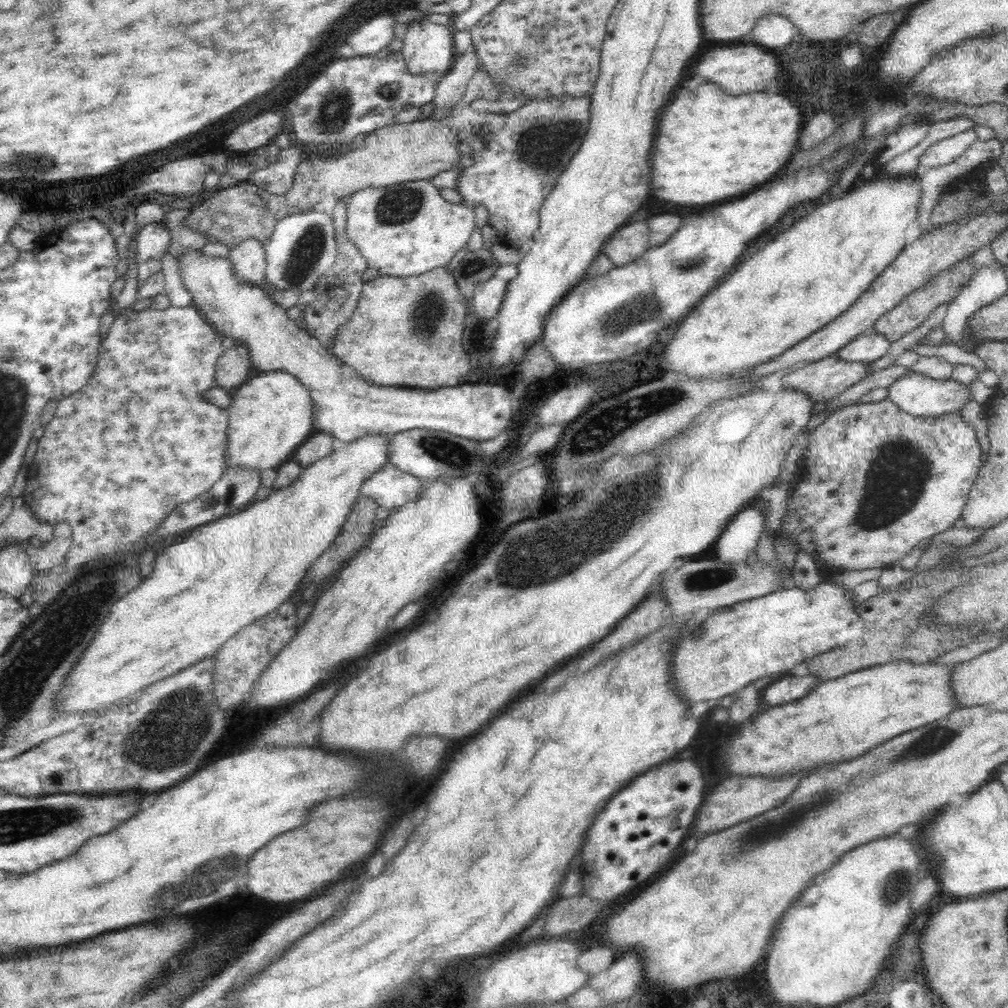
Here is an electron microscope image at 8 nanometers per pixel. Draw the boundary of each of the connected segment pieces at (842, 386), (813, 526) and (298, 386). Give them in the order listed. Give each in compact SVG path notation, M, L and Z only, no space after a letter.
M836 357L806 364L791 371L781 379L782 388L800 390L811 400L830 400L844 390L866 378L866 368L871 363L848 363Z
M881 400L872 403L856 403L836 409L822 424L812 430L808 446L800 459L797 477L787 494L786 512L777 536L789 536L797 552L804 552L815 559L816 567L824 574L843 571L863 571L866 569L884 568L900 561L907 556L912 548L916 548L924 538L931 538L948 530L959 522L962 509L969 499L971 486L974 484L979 468L982 466L982 450L976 431L970 423L964 421L960 411L952 414L942 414L934 418L916 417L900 410L890 400Z
M261 372L249 378L238 387L227 408L227 447L223 456L227 468L266 472L290 460L295 450L315 433L313 406L308 387L289 372Z

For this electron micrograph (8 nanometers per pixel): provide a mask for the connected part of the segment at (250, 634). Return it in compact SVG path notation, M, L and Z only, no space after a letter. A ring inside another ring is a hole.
M288 599L276 610L246 626L220 646L220 650L215 653L212 687L215 691L215 701L222 709L228 711L237 708L246 701L248 694L253 692L252 686L258 682L258 676L270 664L270 660L274 660L274 656L290 642L290 638L296 632L296 626L298 626L297 607Z

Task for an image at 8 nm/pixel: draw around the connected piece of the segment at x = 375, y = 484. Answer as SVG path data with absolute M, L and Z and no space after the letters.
M386 463L363 482L359 497L373 498L379 506L392 511L417 499L423 488L429 484L428 479L416 478L393 464Z

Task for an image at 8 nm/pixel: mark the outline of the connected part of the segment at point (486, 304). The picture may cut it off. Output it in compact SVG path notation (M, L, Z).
M494 275L486 282L476 285L470 302L472 303L474 314L479 319L490 321L496 318L503 296L506 294L507 284L508 282Z

